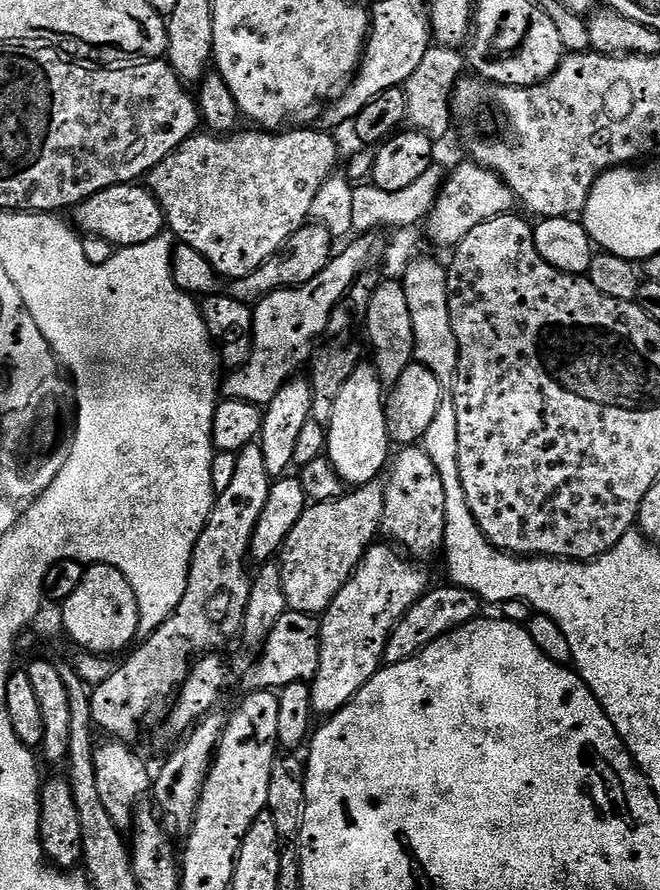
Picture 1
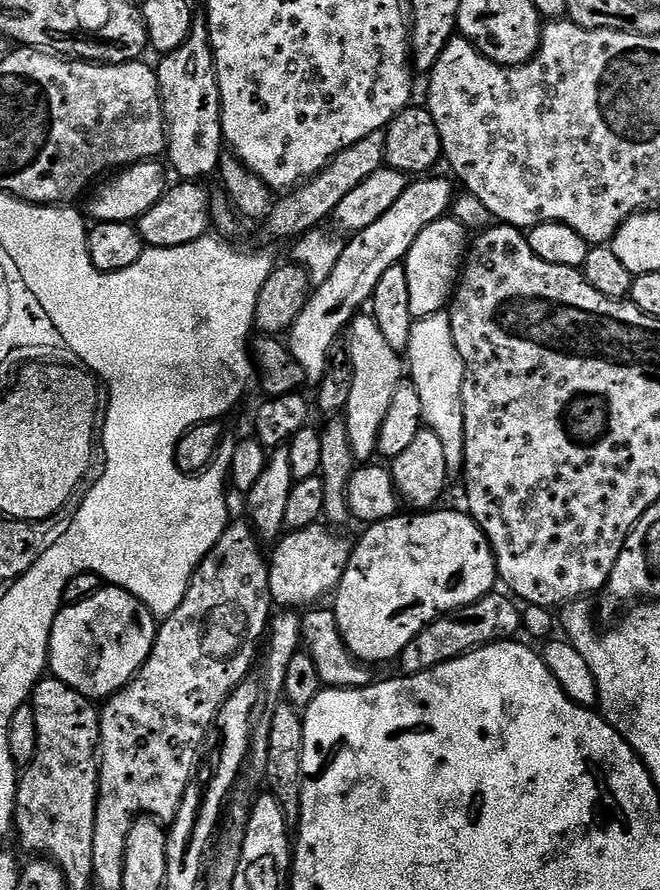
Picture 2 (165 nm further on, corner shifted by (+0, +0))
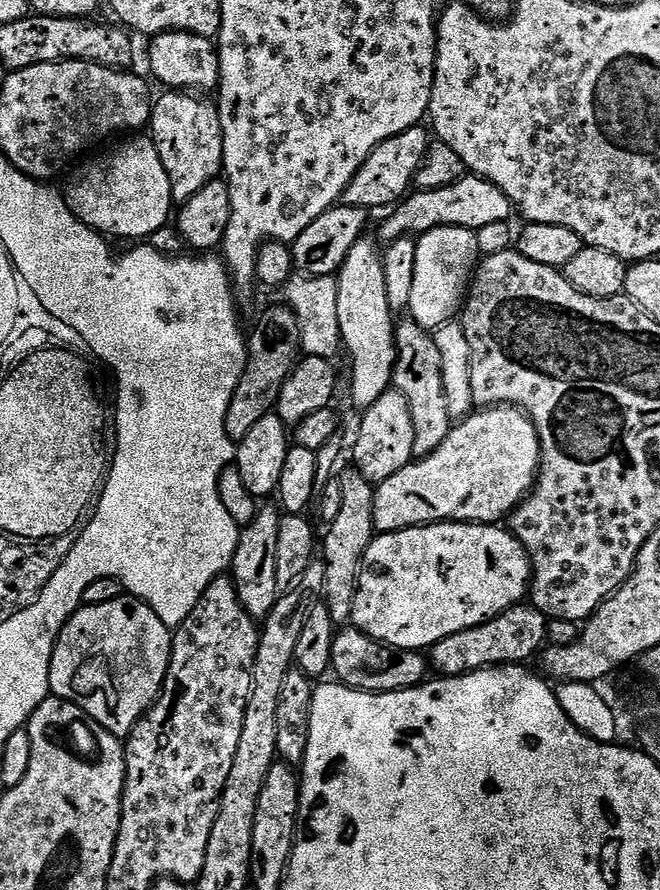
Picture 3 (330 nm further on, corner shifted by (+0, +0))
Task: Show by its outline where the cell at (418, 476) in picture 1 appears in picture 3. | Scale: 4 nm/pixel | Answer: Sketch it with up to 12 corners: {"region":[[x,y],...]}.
{"region":[[411,318],[395,325],[394,387],[410,402],[414,457],[454,421],[436,341]]}

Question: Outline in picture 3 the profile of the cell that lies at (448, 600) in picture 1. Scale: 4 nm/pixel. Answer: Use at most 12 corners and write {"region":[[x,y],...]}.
{"region":[[513,604],[430,649],[431,671],[464,676],[524,664],[548,617]]}

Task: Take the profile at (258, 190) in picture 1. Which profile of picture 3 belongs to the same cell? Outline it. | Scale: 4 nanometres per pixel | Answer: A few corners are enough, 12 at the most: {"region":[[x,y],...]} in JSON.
{"region":[[424,126],[386,138],[350,178],[343,203],[399,204],[428,152]]}

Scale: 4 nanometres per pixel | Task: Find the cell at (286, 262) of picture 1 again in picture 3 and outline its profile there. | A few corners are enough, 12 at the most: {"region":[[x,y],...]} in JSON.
{"region":[[283,303],[247,333],[248,364],[226,410],[239,441],[273,411],[301,355]]}

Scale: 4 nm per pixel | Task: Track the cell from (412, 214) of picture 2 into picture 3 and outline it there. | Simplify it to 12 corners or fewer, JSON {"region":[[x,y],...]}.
{"region":[[465,174],[438,190],[409,191],[387,213],[391,242],[435,228],[511,221],[510,198]]}

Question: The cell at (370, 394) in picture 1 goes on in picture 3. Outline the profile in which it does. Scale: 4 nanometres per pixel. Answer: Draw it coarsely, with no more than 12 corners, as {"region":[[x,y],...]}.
{"region":[[357,239],[336,276],[352,400],[393,387],[394,313],[381,253]]}

